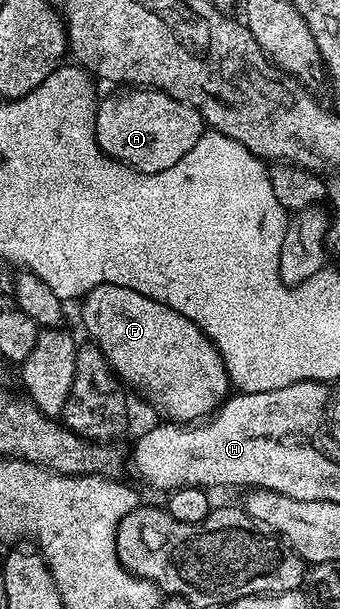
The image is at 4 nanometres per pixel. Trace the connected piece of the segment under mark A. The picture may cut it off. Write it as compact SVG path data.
M119 88L116 94L111 94L107 99L100 101L95 108L95 139L97 144L114 158L116 162L131 166L143 174L156 174L165 172L165 168L173 168L201 140L205 132L205 123L199 111L194 110L189 104L181 100L173 100L164 90L149 90L146 88Z

